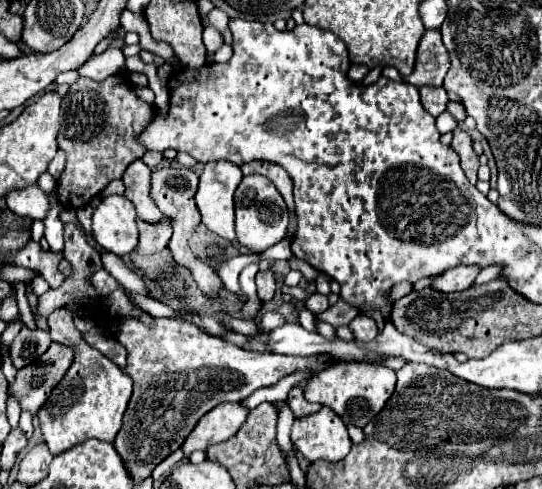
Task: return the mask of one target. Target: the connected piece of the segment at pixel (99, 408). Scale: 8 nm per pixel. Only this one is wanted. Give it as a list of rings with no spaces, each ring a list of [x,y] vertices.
[[[65,307],[55,309],[47,317],[47,323],[49,323],[51,339],[63,345],[69,345],[75,351],[75,361],[69,367],[67,375],[51,391],[49,399],[43,403],[43,407],[37,413],[43,439],[51,455],[65,453],[67,449],[87,439],[99,439],[99,441],[113,443],[117,431],[121,429],[121,417],[131,397],[131,387],[133,387],[131,377],[127,377],[113,361],[109,361],[101,351],[93,349],[81,337],[81,333],[75,329],[73,312],[69,309]]]

